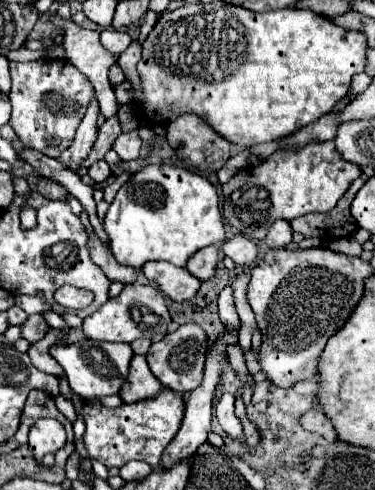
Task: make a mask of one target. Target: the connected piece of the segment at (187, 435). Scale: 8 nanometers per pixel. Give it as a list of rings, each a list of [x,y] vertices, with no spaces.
[[[224,334],[222,340],[214,342],[210,346],[210,352],[208,352],[208,358],[206,358],[206,372],[204,372],[204,380],[202,384],[188,392],[186,394],[186,414],[184,414],[184,420],[182,420],[182,426],[178,430],[178,434],[174,436],[174,440],[166,446],[166,450],[162,452],[162,460],[160,460],[160,470],[168,470],[170,466],[176,466],[178,462],[186,462],[196,450],[200,444],[206,442],[206,436],[210,432],[210,412],[212,412],[212,396],[214,396],[214,390],[218,386],[218,380],[220,380],[220,372],[222,372],[222,358],[226,354],[226,348],[230,342],[238,342],[238,334]]]

